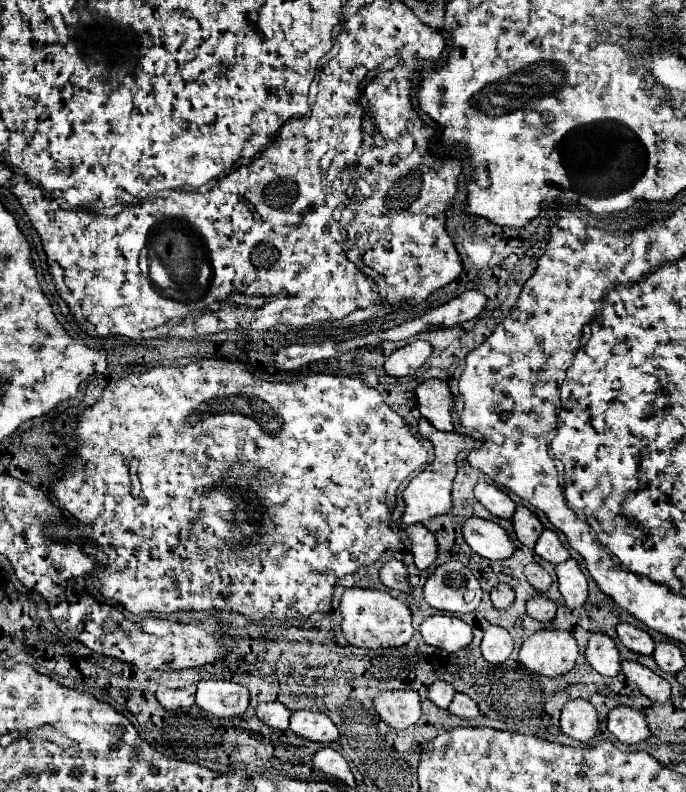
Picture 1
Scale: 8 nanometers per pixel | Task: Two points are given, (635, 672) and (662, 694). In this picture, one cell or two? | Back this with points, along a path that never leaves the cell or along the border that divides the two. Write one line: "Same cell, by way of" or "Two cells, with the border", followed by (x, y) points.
Same cell, by way of (646, 683)

